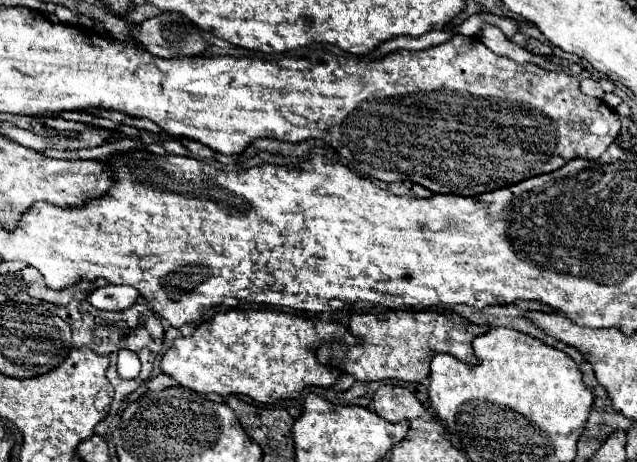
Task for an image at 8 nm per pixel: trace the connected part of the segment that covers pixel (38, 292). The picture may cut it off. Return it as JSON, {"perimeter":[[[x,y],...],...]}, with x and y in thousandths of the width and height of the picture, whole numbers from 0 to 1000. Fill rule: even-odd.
{"perimeter":[[[41,576],[35,580],[35,602],[38,610],[44,615],[44,636],[50,645],[60,645],[60,649],[69,649],[69,654],[78,654],[78,658],[91,658],[91,662],[104,662],[110,649],[104,641],[110,641],[107,632],[94,628],[94,632],[85,632],[72,619],[69,602],[57,580]],[[100,632],[100,641],[97,641]]]}

